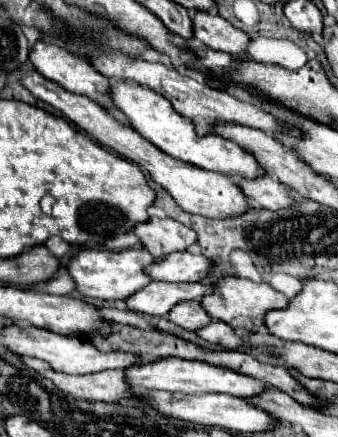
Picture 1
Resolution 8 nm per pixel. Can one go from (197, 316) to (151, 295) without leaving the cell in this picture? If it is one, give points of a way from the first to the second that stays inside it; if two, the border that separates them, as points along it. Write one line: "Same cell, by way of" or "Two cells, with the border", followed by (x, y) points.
Two cells, with the border (166, 317), (169, 314), (169, 311), (175, 305), (177, 305), (177, 303), (182, 303), (183, 301), (200, 302)

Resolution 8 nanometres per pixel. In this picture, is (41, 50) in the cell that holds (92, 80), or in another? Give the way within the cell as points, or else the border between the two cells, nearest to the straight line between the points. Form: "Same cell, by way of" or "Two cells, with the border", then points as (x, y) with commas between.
Same cell, by way of (66, 67)

